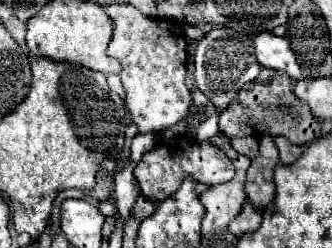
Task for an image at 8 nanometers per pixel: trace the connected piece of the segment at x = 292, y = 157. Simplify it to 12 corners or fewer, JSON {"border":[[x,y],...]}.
{"border":[[275,137],[281,163],[293,163],[303,153],[301,145]]}

